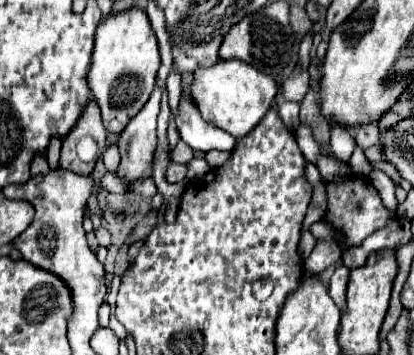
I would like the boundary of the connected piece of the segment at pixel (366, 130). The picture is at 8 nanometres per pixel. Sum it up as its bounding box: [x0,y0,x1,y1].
[354,124,380,150]

